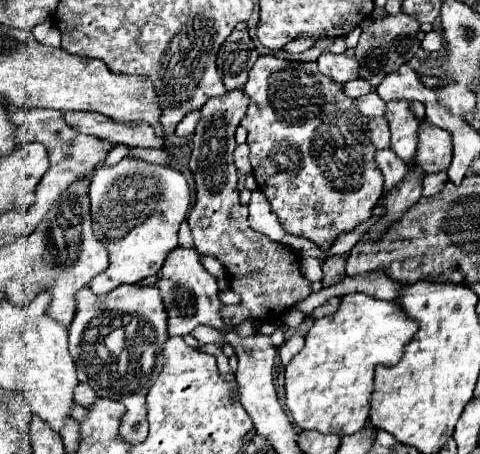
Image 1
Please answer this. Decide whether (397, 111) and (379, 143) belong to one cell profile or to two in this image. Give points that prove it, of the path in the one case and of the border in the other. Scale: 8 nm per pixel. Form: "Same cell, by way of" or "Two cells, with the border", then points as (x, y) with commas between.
Two cells, with the border (384, 117), (388, 120), (391, 131), (390, 148)

